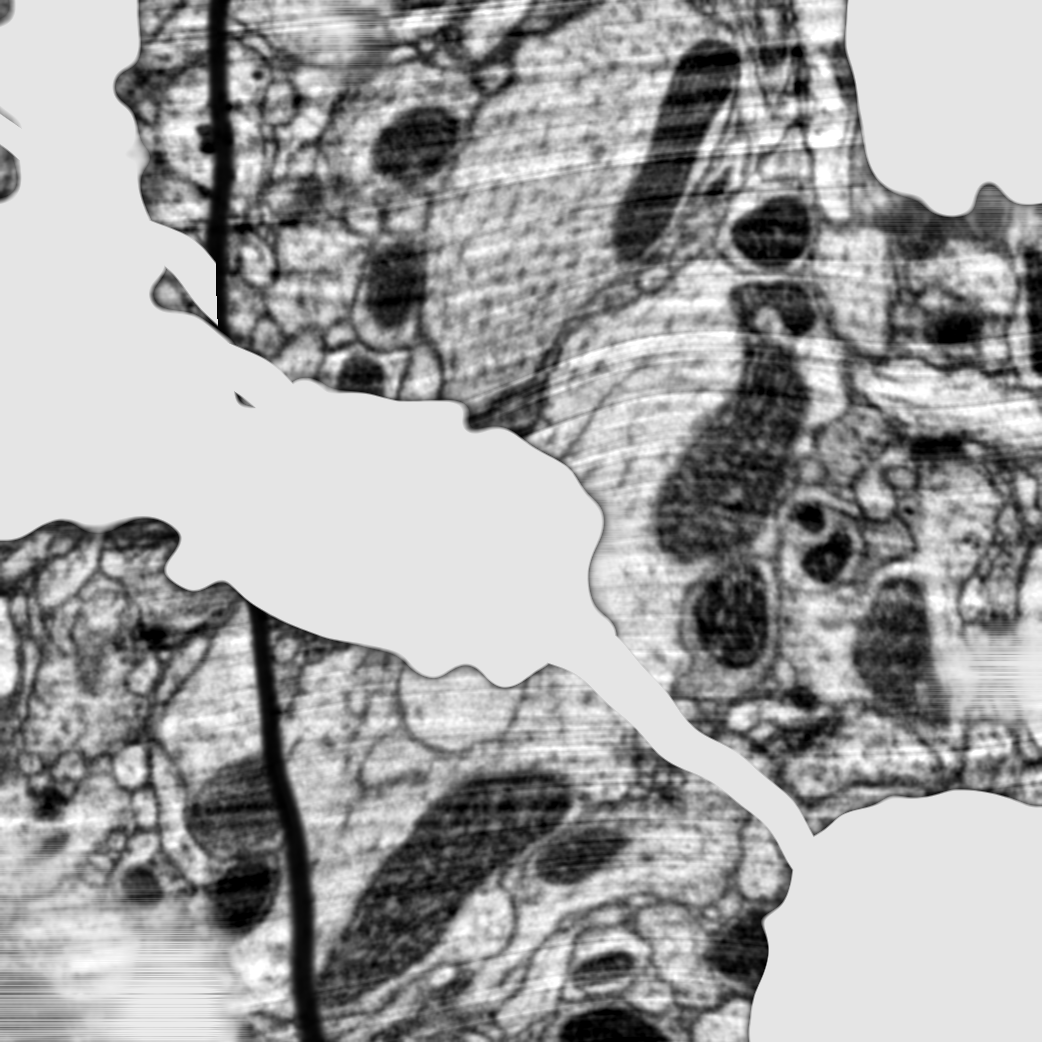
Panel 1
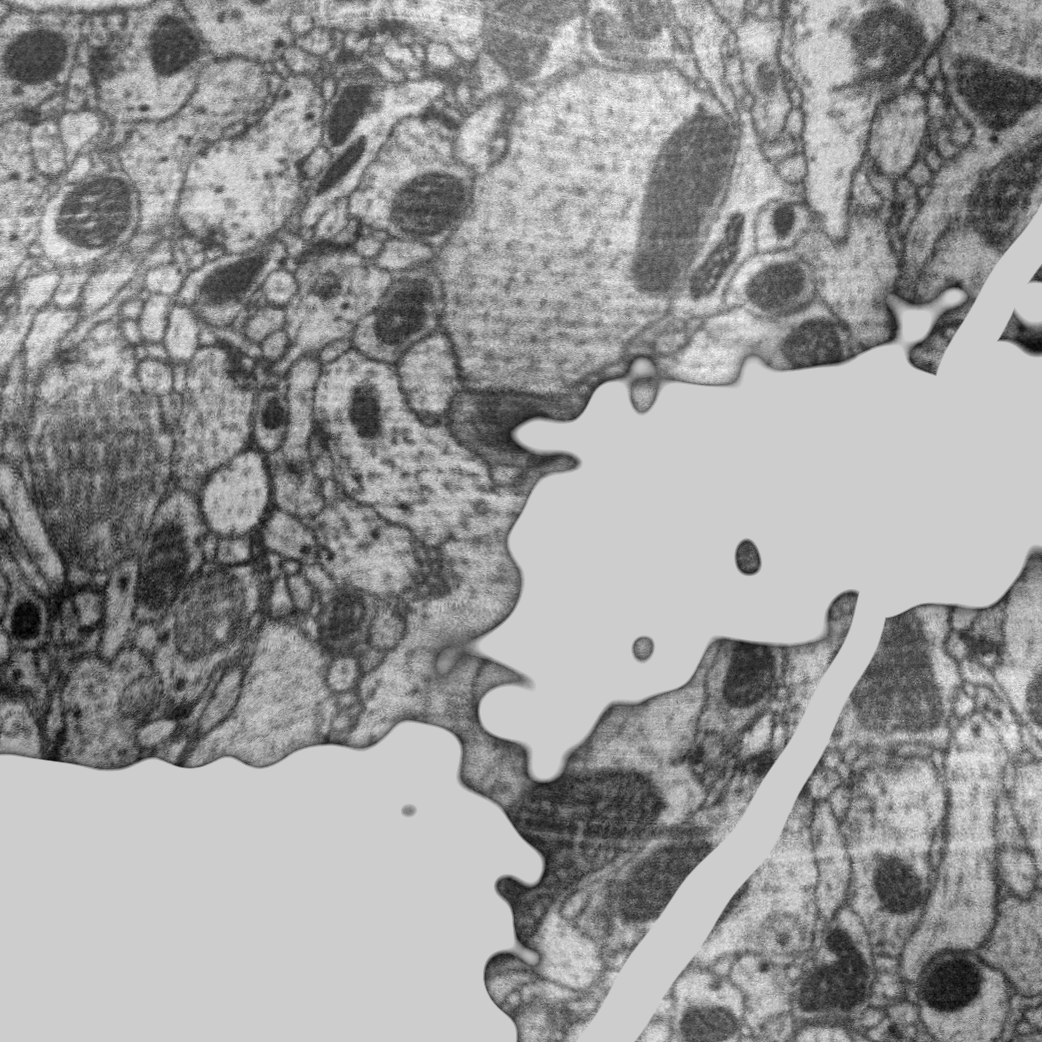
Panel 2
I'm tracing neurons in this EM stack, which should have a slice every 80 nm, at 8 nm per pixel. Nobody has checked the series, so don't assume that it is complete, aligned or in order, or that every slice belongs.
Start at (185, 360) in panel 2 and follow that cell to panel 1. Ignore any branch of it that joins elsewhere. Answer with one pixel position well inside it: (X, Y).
(168, 295)

